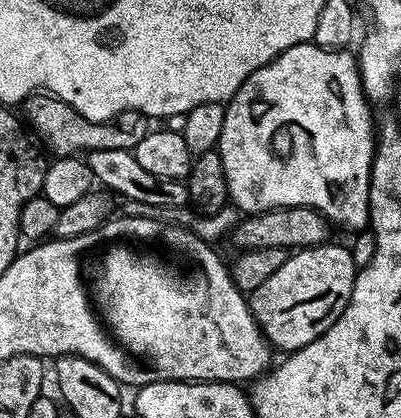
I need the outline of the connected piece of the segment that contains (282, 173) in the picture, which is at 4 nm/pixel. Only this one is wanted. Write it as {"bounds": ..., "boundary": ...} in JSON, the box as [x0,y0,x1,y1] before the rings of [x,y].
{"bounds":[217,42,377,225],"boundary":[[[313,42],[298,44],[289,50],[285,50],[277,58],[273,58],[265,66],[261,66],[261,70],[257,70],[253,74],[249,74],[249,78],[245,78],[245,82],[231,96],[231,99],[225,104],[225,126],[221,126],[221,138],[217,151],[221,154],[221,162],[225,162],[225,178],[229,178],[229,194],[231,195],[230,203],[236,204],[243,211],[243,214],[254,214],[257,212],[271,212],[274,208],[292,208],[293,206],[305,206],[306,208],[315,208],[323,216],[332,222],[347,224],[363,224],[366,225],[371,218],[371,207],[369,206],[369,186],[371,185],[371,160],[375,157],[375,142],[377,139],[376,121],[371,121],[372,105],[369,103],[367,96],[363,92],[363,79],[359,76],[359,61],[350,51],[347,50],[328,50],[326,48],[318,48]]]}

